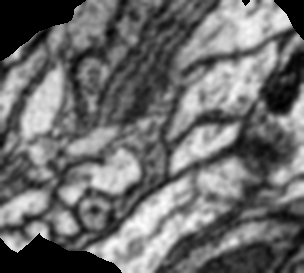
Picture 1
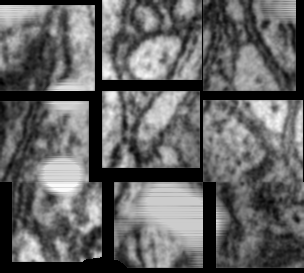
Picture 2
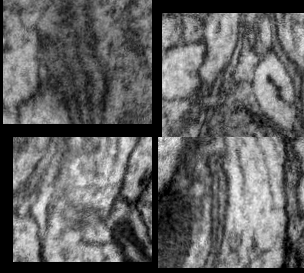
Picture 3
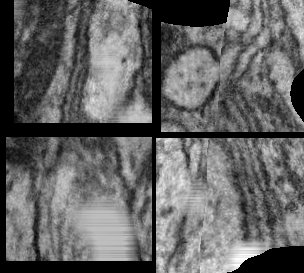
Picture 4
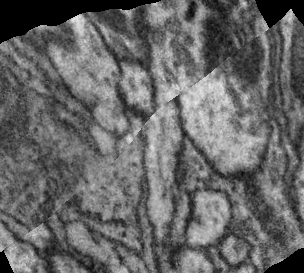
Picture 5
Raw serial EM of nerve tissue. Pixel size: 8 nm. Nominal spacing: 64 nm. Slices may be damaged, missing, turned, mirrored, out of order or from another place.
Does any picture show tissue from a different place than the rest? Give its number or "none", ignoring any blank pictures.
none

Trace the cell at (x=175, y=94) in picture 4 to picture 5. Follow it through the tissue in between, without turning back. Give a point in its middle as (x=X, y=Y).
(x=211, y=214)

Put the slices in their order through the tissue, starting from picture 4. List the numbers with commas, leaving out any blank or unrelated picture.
4, 1, 3, 2, 5

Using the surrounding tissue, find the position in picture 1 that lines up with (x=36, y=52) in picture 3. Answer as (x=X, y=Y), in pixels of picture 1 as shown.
(x=203, y=70)

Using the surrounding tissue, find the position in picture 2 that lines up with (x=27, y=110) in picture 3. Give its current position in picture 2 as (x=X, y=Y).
(x=180, y=257)

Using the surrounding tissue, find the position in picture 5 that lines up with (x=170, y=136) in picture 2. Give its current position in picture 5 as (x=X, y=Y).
(x=140, y=146)

